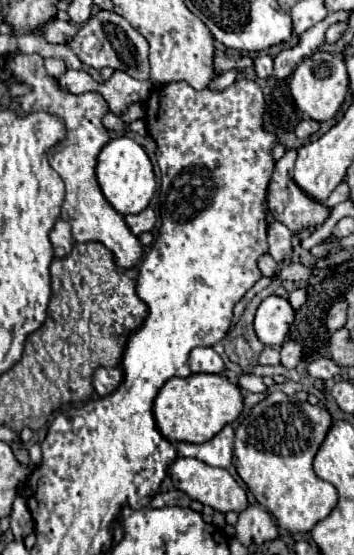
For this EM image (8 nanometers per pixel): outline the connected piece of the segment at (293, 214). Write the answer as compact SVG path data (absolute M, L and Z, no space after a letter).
M287 151L273 169L273 177L267 191L269 213L273 219L287 225L293 233L299 233L307 227L321 225L329 217L329 209L303 197L303 191L291 181L295 163L295 151Z

